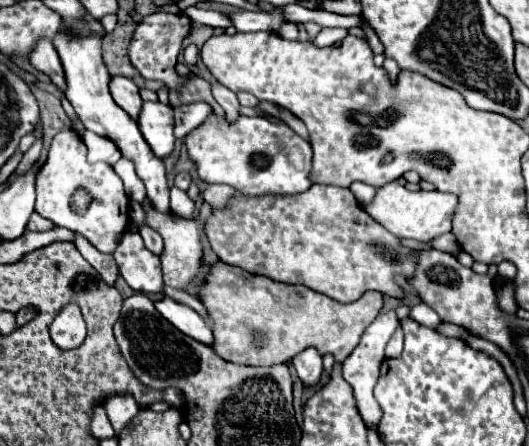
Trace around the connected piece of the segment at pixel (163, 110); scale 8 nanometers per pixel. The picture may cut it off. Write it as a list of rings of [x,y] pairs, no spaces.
[[[143,102],[143,110],[139,114],[137,124],[155,156],[165,158],[171,154],[175,146],[171,106],[165,106],[161,102]]]

